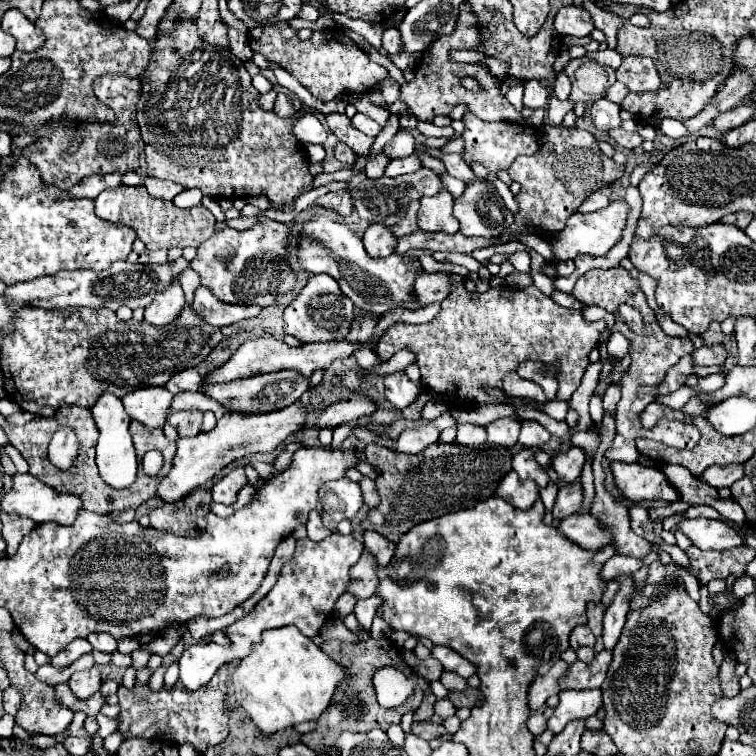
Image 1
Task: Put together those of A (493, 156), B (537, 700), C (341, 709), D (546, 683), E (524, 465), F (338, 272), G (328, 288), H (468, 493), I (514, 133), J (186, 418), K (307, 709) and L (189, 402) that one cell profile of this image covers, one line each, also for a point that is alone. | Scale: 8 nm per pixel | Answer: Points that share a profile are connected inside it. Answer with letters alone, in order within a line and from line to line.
A I
B D
C
E
F
G
H
J
K
L

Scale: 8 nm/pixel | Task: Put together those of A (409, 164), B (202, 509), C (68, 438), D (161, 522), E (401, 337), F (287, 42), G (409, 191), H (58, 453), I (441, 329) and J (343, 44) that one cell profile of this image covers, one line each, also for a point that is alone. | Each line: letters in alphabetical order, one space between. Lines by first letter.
A
B D
C H
E I
F J
G

